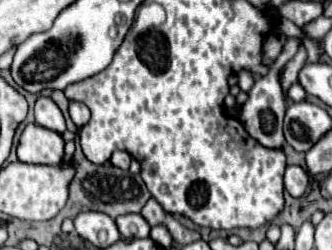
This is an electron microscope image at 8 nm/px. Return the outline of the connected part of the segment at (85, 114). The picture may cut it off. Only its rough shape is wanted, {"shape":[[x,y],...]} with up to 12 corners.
{"shape":[[71,102],[71,114],[77,128],[89,122],[89,108],[83,102]]}

